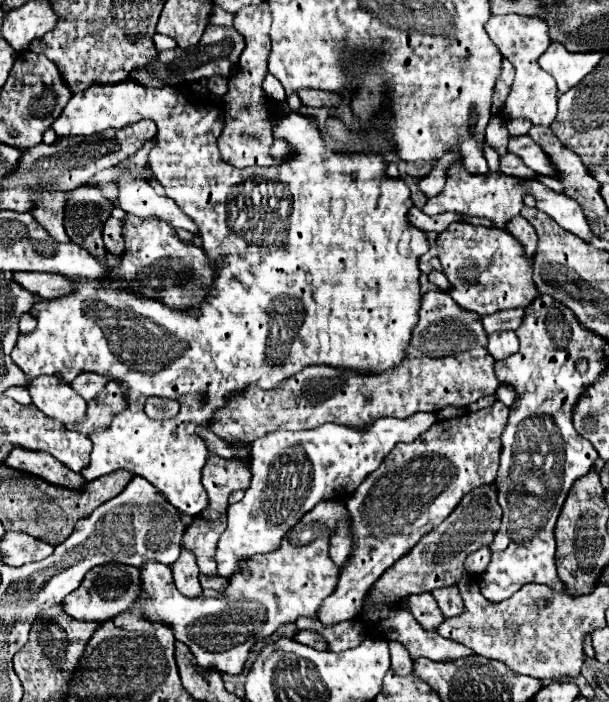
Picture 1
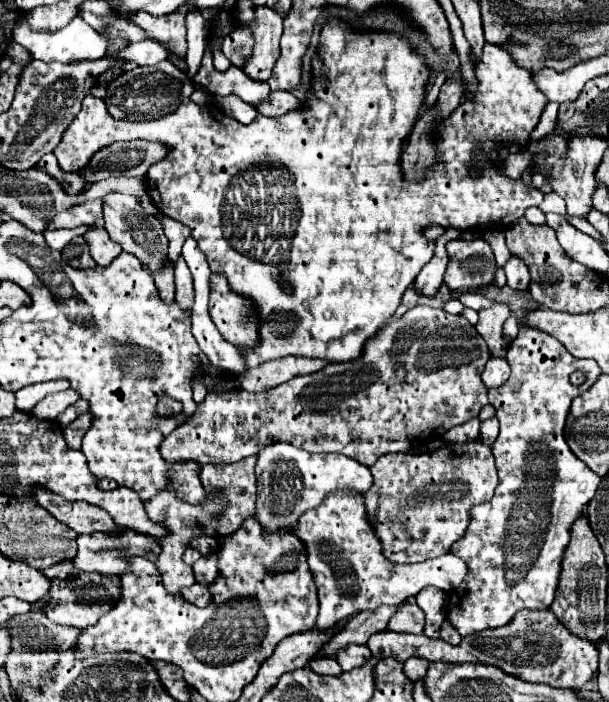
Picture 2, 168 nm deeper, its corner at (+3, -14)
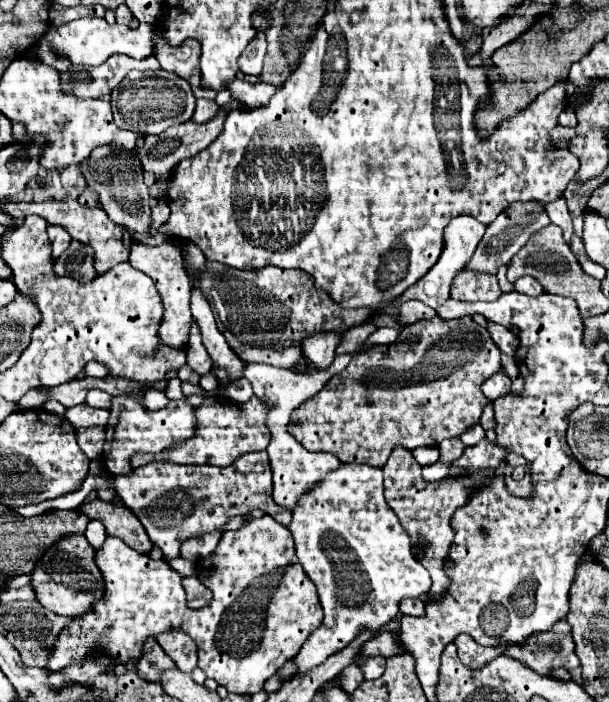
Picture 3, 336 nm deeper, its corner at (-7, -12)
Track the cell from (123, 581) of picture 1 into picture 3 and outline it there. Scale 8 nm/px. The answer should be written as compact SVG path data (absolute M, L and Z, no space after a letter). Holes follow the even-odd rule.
M71 534L59 540L51 550L43 554L31 572L33 590L37 600L51 612L67 618L81 618L89 612L91 604L103 598L103 574L95 564L95 548L87 544L85 536Z

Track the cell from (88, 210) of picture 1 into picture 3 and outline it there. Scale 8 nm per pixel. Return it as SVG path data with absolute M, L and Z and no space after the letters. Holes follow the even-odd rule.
M73 240L69 248L63 252L63 256L55 260L55 272L59 276L71 276L79 282L89 282L97 276L93 262L95 262L95 254L91 252L91 246Z

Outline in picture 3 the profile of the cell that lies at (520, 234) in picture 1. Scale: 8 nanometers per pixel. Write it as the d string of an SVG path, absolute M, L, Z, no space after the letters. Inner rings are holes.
M521 276L519 280L515 280L515 290L527 296L539 296L545 292L543 286L533 276Z

